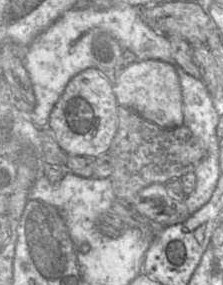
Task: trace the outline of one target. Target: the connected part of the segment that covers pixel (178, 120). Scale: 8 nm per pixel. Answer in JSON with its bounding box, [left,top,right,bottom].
[113,60,183,129]

